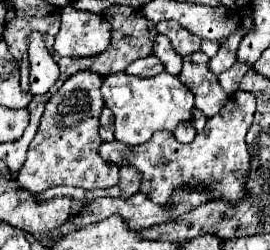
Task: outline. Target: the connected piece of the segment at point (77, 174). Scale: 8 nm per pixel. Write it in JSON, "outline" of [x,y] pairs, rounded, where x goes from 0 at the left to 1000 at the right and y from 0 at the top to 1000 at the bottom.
{"outline":[[[330,276],[285,284],[226,340],[226,356],[167,420],[152,500],[122,548],[100,612],[100,644],[63,692],[63,732],[115,764],[152,772],[181,748],[256,740],[307,756],[389,756],[441,724],[441,676],[426,660],[389,660],[381,628],[359,612],[374,580],[367,548],[367,460],[381,436],[381,300],[337,292]]]}

